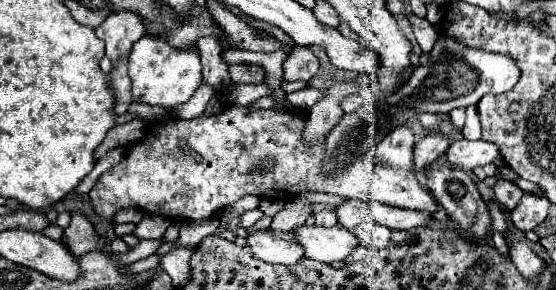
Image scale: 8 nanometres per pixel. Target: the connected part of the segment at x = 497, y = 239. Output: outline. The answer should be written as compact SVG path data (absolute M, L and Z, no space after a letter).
M495 231L493 232L493 234L491 235L491 238L489 238L489 240L487 240L487 242L490 244L493 243L493 245L496 247L496 249L498 250L498 252L505 258L509 258L509 248L507 247L506 244L506 239L505 237Z

